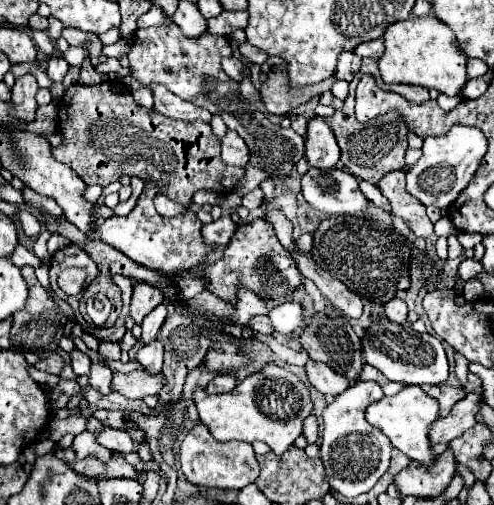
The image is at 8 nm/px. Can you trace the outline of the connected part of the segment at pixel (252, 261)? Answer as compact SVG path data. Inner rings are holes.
M255 219L251 223L237 225L237 231L225 247L223 257L203 267L201 279L213 295L221 297L231 305L237 303L237 293L241 287L253 291L261 299L275 299L279 295L303 287L303 275L299 273L291 253L285 247L281 247L273 233L273 225L265 219Z

